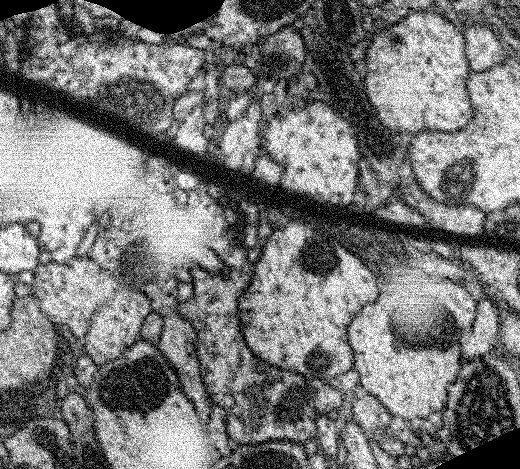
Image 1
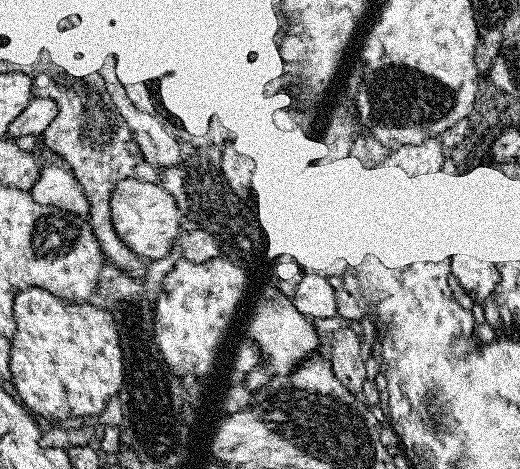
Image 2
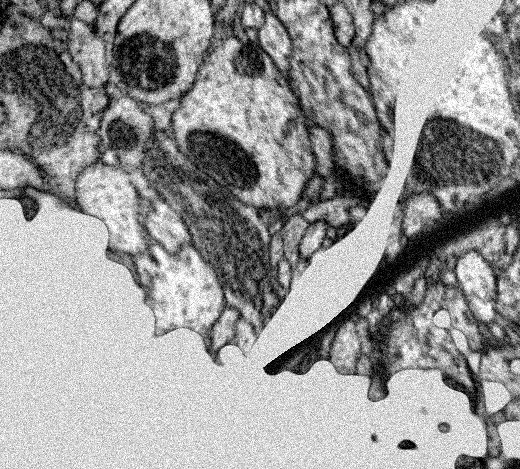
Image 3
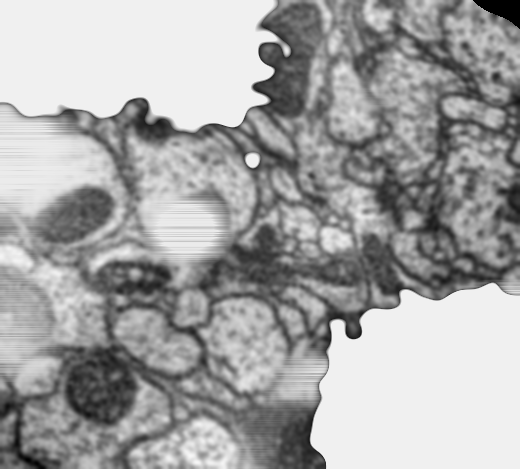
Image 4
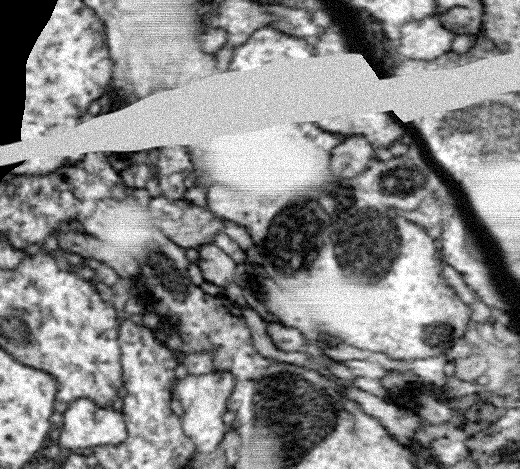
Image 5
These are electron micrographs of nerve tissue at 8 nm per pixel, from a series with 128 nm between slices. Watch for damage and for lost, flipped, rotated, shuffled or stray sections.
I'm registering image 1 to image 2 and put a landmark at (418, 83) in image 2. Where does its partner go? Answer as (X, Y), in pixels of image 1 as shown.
(139, 397)

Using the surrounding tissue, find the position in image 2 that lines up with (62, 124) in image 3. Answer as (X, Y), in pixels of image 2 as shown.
(99, 134)

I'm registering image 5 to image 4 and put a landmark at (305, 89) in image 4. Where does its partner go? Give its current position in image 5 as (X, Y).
(257, 409)

